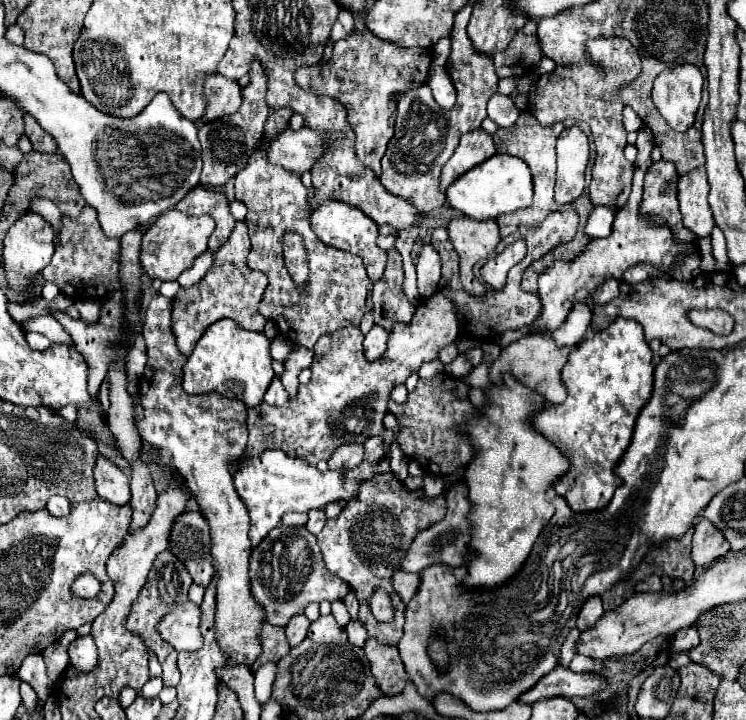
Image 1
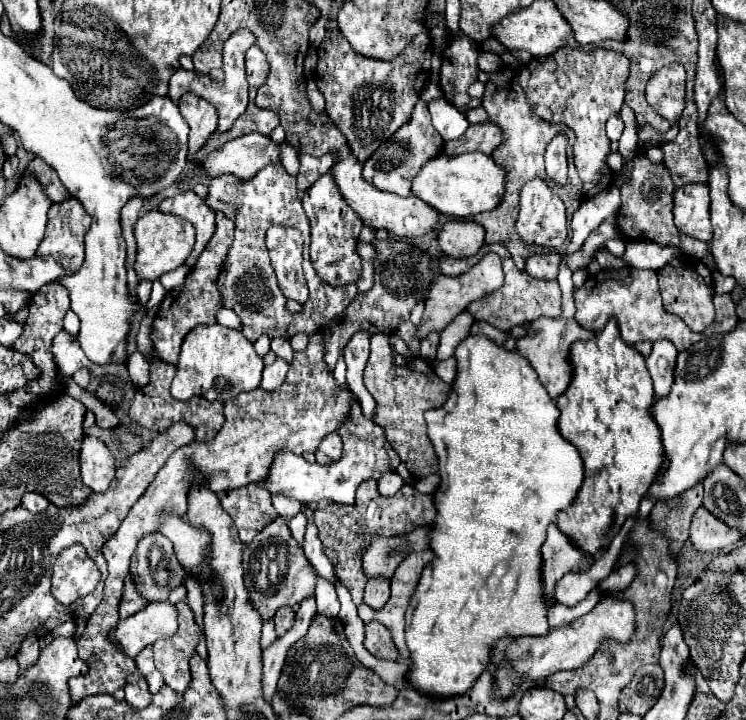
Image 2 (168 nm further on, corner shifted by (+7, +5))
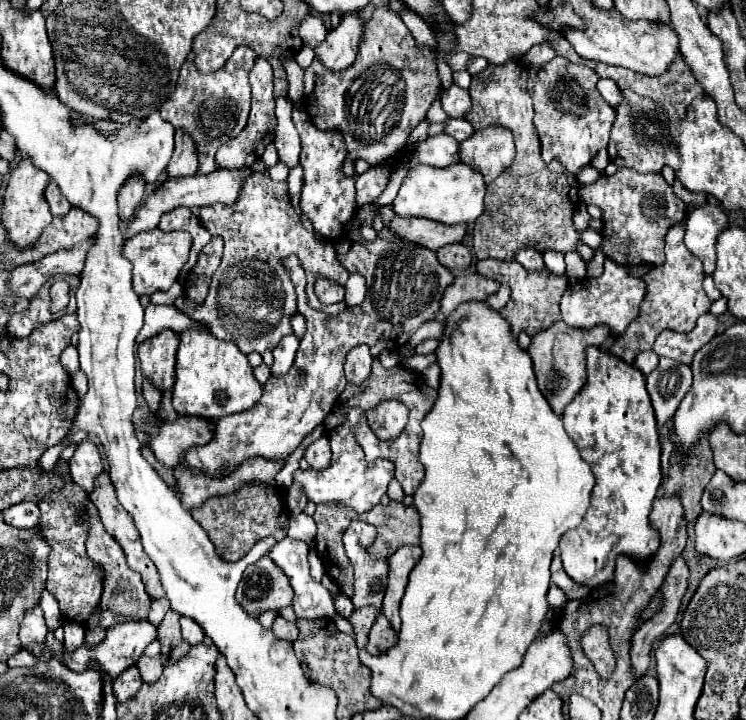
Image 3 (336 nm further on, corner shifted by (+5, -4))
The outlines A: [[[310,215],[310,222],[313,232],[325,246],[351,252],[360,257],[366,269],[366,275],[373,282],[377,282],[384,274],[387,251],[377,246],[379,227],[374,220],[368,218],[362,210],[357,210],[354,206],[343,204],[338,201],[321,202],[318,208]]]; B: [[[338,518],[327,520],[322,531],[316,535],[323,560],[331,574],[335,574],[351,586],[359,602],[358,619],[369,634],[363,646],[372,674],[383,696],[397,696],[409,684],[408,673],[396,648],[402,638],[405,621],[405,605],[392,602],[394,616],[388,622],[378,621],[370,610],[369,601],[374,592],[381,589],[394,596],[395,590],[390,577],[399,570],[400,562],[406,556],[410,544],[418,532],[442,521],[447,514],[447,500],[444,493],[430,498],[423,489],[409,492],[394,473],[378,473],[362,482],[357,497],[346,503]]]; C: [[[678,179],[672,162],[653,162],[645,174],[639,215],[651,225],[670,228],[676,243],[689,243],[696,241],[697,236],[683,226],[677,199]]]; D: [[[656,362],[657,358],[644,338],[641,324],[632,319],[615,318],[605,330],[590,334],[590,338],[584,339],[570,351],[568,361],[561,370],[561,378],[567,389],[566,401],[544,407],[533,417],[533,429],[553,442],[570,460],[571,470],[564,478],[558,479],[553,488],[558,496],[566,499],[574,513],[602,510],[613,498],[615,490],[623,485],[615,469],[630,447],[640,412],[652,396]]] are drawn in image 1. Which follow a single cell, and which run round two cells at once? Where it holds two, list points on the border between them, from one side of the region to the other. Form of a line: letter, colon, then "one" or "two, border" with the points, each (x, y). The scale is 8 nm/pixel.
A: one
B: two, border (369, 637), (375, 637), (382, 643), (395, 646)
C: one
D: one

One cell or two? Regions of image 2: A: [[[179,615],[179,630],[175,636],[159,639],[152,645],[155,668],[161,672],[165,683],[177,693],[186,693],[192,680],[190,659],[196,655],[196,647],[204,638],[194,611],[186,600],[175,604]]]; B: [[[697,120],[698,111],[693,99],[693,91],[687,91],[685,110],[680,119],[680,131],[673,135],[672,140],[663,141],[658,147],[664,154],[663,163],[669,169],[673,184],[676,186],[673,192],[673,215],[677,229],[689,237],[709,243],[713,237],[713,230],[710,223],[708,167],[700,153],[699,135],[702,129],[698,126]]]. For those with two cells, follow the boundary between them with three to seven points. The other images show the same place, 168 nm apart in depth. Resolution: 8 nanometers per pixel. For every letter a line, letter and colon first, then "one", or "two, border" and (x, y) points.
A: one
B: two, border (707, 183), (691, 181), (676, 188)

